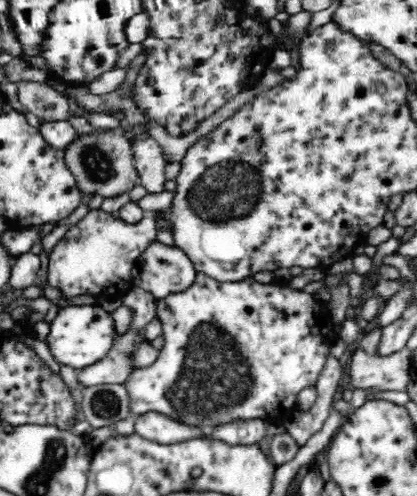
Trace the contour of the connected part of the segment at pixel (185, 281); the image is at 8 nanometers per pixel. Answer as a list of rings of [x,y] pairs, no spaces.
[[[158,240],[151,241],[130,267],[133,287],[151,293],[156,299],[163,299],[171,293],[185,291],[191,286],[196,273],[196,269],[184,251]]]

